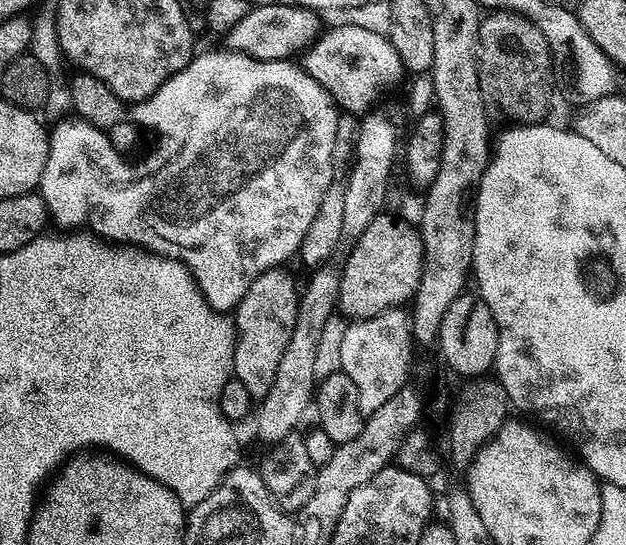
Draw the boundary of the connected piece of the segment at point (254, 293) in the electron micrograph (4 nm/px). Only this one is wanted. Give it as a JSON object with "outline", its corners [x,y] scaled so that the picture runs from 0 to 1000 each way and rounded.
{"outline":[[[441,490],[412,506],[374,571],[379,620],[372,688],[399,716],[420,714],[436,695],[473,591],[479,539],[457,497],[452,490]]]}

